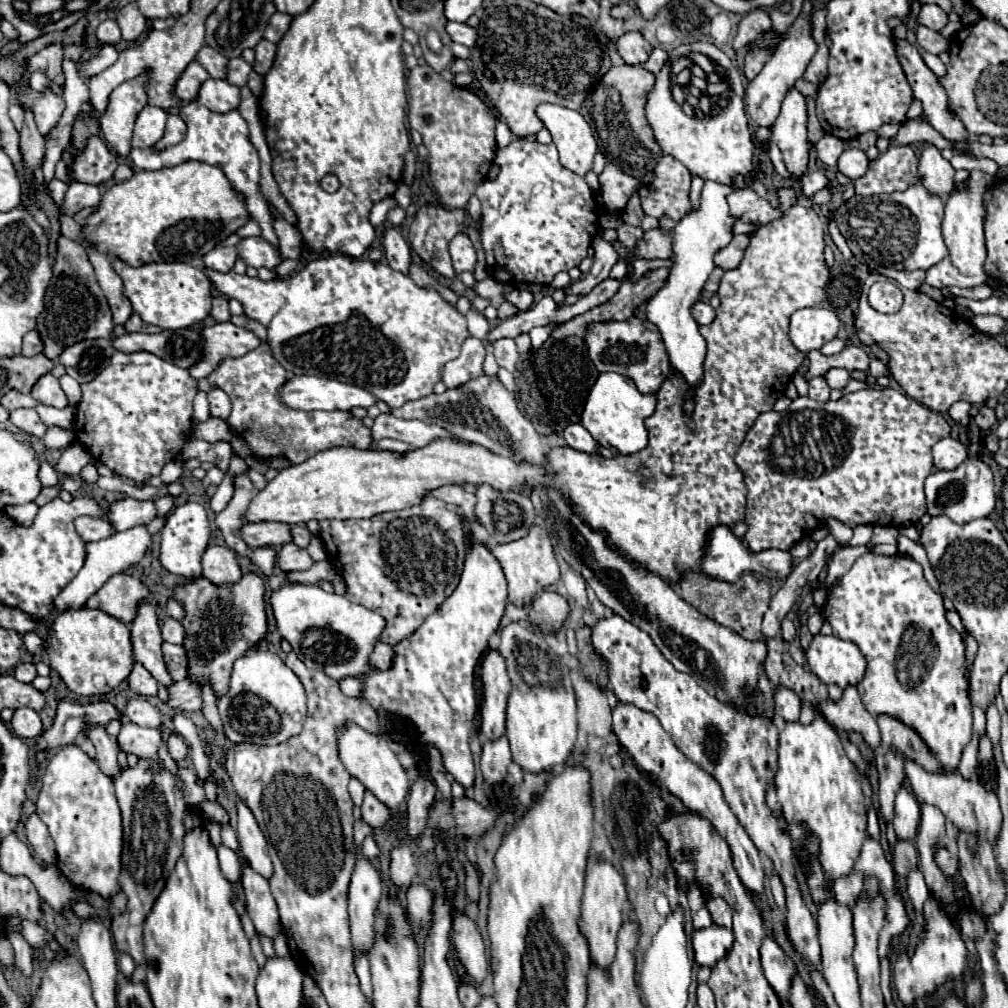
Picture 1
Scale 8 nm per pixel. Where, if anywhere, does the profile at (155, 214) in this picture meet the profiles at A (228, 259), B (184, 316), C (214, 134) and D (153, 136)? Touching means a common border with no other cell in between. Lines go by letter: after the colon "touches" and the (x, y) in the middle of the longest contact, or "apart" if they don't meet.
A: touches (215, 247)
B: touches (154, 261)
C: touches (209, 164)
D: apart

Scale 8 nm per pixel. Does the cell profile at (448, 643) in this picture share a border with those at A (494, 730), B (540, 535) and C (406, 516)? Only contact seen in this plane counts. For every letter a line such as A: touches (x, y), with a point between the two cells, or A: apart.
A: touches (479, 664)
B: touches (502, 571)
C: touches (441, 603)

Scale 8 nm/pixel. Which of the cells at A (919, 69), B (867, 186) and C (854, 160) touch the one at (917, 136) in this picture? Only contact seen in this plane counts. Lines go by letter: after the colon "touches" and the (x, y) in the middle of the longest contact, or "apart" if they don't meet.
A: touches (937, 131)
B: touches (903, 144)
C: apart

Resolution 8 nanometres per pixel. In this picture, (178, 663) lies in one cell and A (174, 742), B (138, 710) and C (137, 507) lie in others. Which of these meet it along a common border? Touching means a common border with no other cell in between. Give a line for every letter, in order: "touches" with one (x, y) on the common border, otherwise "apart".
A: apart
B: apart
C: apart

